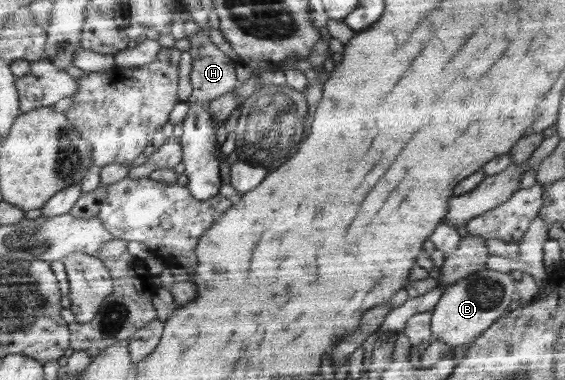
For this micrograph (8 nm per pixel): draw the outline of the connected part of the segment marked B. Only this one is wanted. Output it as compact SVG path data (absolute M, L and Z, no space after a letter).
M483 268L481 271L468 275L467 278L460 279L455 283L448 285L441 294L437 305L432 310L432 335L434 341L442 341L451 347L469 343L471 339L475 339L477 335L481 335L483 331L499 320L499 317L509 309L509 303L513 301L513 293L519 290L525 293L525 301L531 303L535 299L535 295L539 295L540 289L535 287L535 291L531 291L529 287L535 285L535 280L526 273L523 273L522 280L515 281L511 279L511 274L499 273L499 271Z

